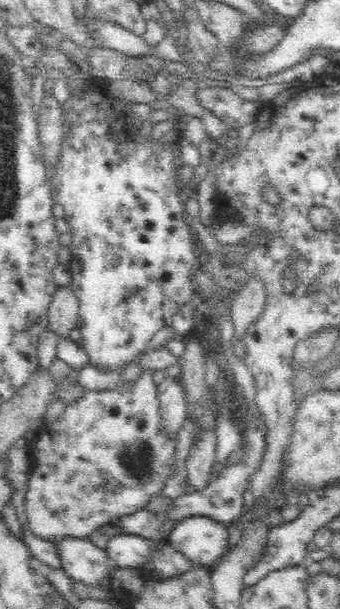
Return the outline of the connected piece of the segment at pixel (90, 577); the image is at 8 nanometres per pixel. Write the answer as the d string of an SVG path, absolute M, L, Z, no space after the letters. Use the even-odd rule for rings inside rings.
M55 537L49 541L48 546L55 549L60 569L73 582L79 580L85 584L97 584L112 574L114 566L104 550L95 546L87 537Z

